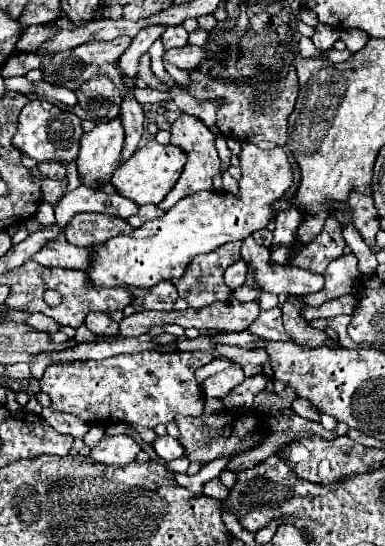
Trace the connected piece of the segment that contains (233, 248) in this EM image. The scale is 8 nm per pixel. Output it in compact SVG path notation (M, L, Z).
M241 242L223 244L209 254L195 256L185 270L181 280L173 280L179 298L187 300L189 308L205 308L213 302L225 302L231 296L231 290L223 282L225 268L241 258Z

